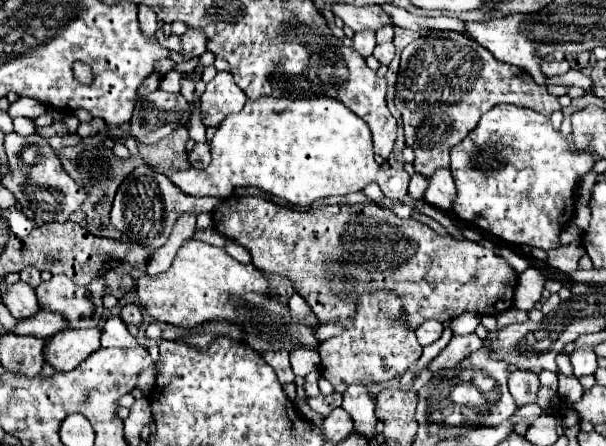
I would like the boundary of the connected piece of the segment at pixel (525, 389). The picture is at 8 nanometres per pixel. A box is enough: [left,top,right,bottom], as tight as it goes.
[509,370,539,408]

